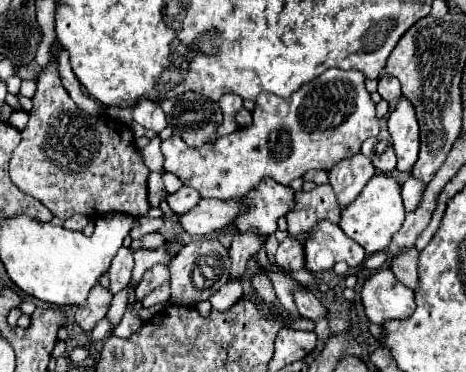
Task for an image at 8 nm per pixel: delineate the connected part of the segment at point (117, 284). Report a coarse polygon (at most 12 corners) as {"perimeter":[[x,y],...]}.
{"perimeter":[[120,248],[108,270],[110,292],[124,290],[132,276],[132,250]]}

